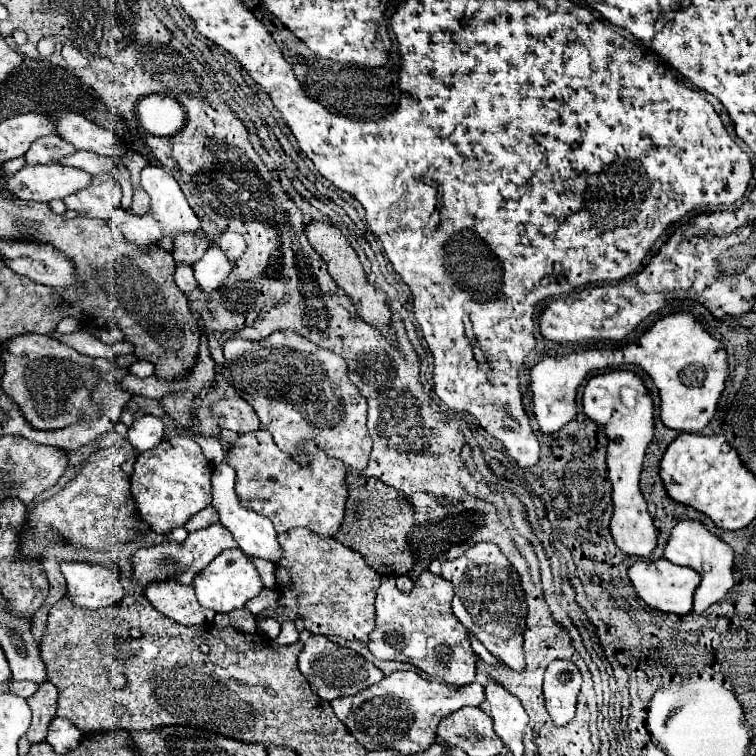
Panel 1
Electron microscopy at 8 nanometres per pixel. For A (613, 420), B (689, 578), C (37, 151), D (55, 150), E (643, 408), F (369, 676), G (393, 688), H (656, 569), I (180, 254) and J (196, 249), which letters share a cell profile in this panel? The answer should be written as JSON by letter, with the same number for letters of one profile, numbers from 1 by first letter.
{"A":1,"B":2,"C":3,"D":3,"E":1,"F":4,"G":5,"H":2,"I":6,"J":6}

